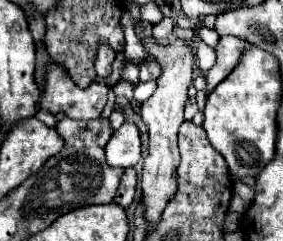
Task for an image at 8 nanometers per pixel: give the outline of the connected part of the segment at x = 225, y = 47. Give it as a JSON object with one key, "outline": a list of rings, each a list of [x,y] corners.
{"outline":[[[220,37],[220,43],[216,47],[216,65],[206,73],[208,79],[208,91],[212,91],[222,79],[230,75],[230,71],[240,63],[240,57],[244,49],[248,47],[248,41],[240,37]]]}

